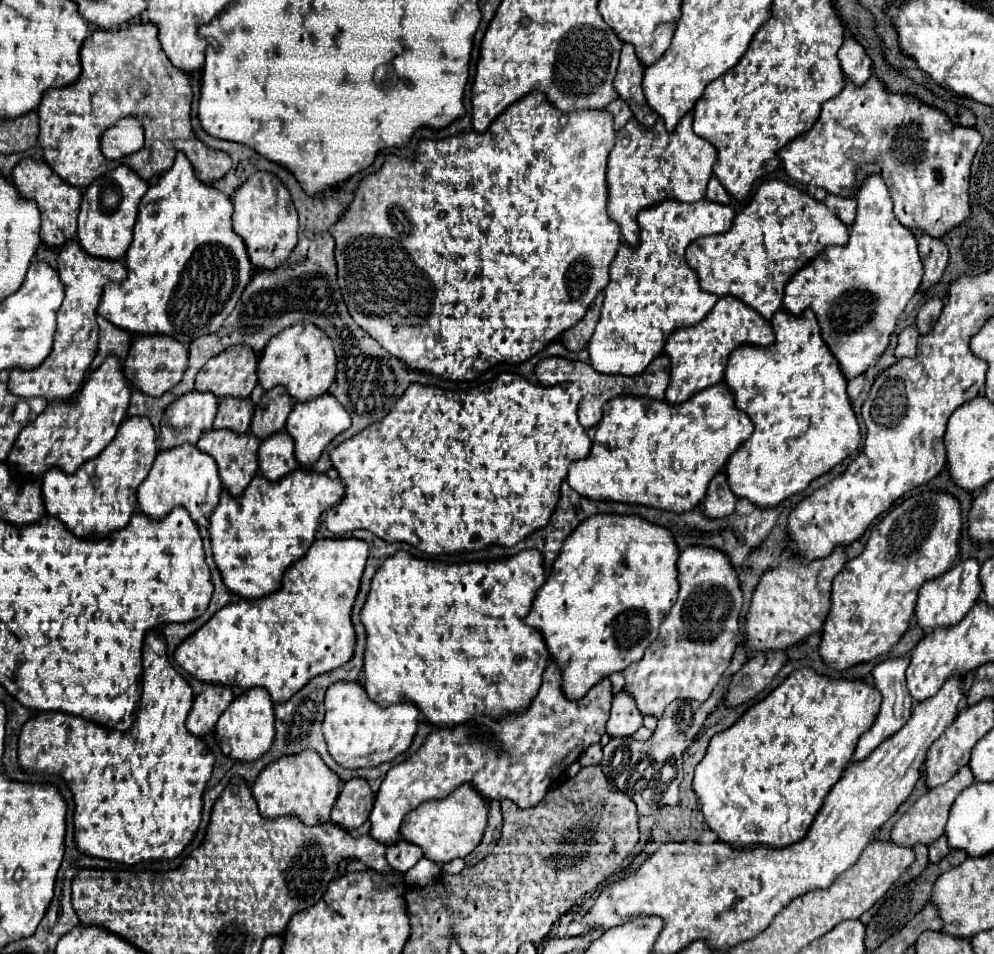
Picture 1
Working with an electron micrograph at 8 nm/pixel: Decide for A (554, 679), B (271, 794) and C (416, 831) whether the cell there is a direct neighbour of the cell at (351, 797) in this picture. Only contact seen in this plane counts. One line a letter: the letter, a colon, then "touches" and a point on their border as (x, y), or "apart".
A: touches (372, 807)
B: touches (335, 801)
C: apart

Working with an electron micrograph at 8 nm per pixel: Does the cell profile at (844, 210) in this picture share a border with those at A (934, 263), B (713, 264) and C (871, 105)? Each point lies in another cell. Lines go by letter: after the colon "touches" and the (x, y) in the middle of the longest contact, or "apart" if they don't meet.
A: apart
B: touches (835, 214)
C: touches (839, 195)

